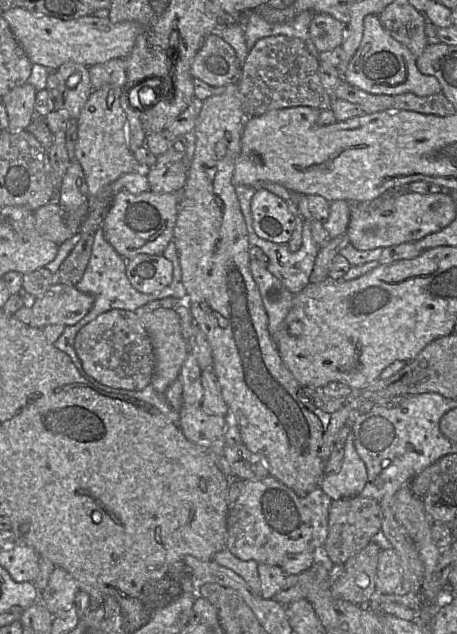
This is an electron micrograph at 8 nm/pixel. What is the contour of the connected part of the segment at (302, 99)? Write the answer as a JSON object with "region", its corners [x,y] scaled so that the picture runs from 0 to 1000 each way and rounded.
{"region":[[[606,55],[565,63],[527,101],[527,120],[521,129],[523,155],[536,189],[619,170],[672,167],[698,174],[722,172],[726,156],[705,136],[696,106],[698,95],[681,87],[667,68],[652,60]]]}

